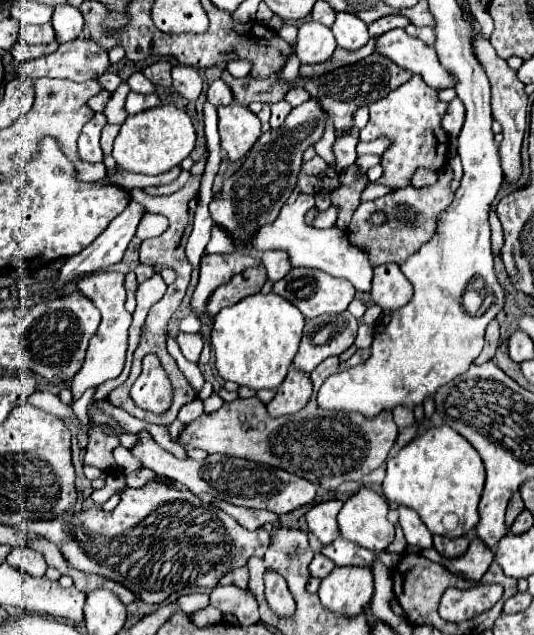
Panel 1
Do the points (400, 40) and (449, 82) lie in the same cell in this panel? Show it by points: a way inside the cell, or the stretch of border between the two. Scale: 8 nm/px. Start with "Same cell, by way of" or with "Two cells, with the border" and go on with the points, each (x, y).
Same cell, by way of (421, 59)

